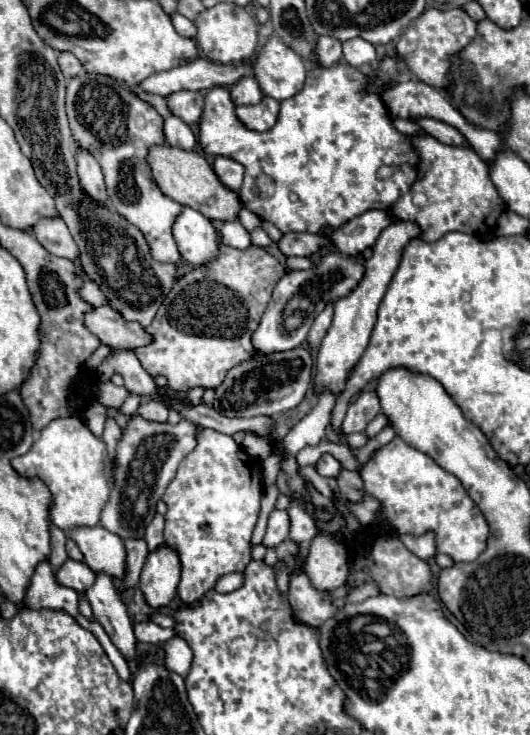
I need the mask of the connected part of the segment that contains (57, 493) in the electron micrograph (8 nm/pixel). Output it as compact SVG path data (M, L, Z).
M56 418L42 432L32 448L12 460L12 468L24 478L40 478L50 494L50 522L60 530L74 526L96 526L102 508L110 496L110 482L106 474L106 446L96 438L80 418Z

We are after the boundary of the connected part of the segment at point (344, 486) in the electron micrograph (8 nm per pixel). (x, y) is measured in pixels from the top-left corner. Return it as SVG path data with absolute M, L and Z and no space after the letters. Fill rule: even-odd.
M342 470L338 476L338 488L340 492L344 492L344 498L348 498L350 502L360 502L364 496L364 486L362 486L362 478L358 472L352 470Z

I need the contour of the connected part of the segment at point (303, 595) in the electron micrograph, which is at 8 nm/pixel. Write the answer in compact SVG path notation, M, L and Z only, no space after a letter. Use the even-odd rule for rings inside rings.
M306 574L292 576L288 602L292 604L292 612L296 612L296 618L302 624L308 624L314 628L324 624L324 620L328 620L336 614L330 594L312 588Z

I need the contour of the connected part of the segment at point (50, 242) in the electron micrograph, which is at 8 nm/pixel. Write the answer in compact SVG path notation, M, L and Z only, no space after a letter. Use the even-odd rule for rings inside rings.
M40 218L34 226L32 232L36 240L54 256L62 256L68 260L78 258L78 246L74 238L70 236L66 224L60 218Z

